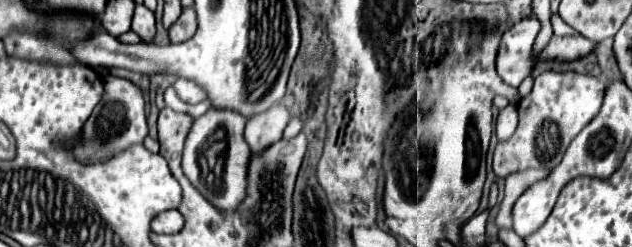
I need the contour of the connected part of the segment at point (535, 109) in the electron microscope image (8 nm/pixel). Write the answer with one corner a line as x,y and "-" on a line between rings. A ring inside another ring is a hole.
543,73
535,77
533,91
517,103
519,125
507,141
499,141
493,155
493,171
507,177
535,167
557,167
575,135
599,113
605,83
599,77
579,73

